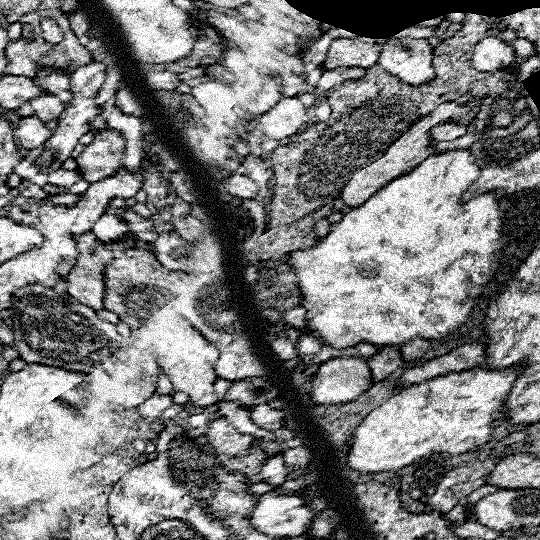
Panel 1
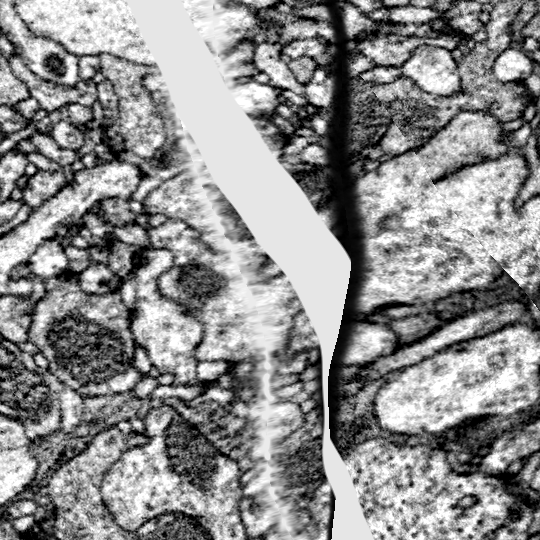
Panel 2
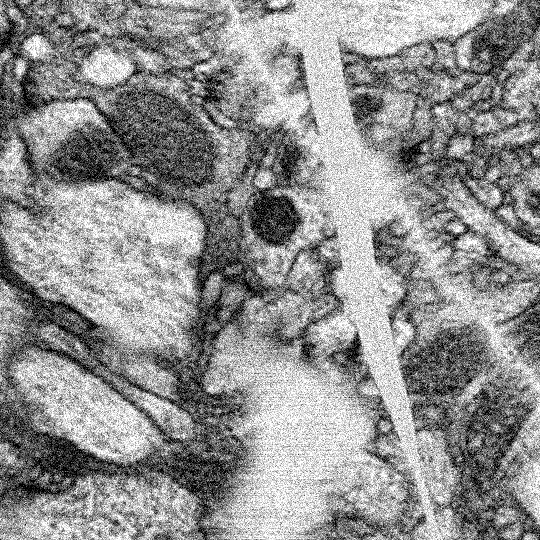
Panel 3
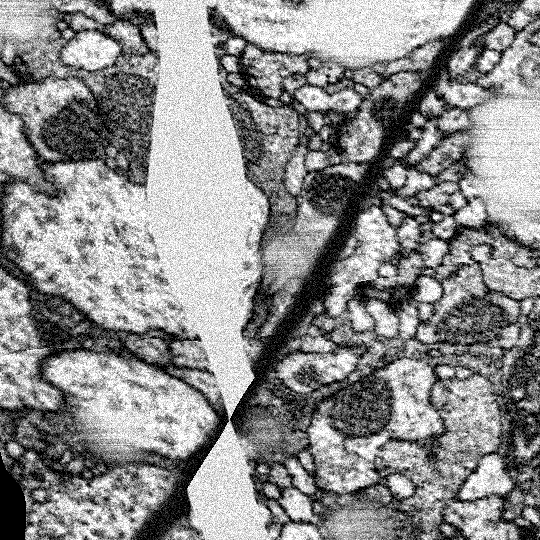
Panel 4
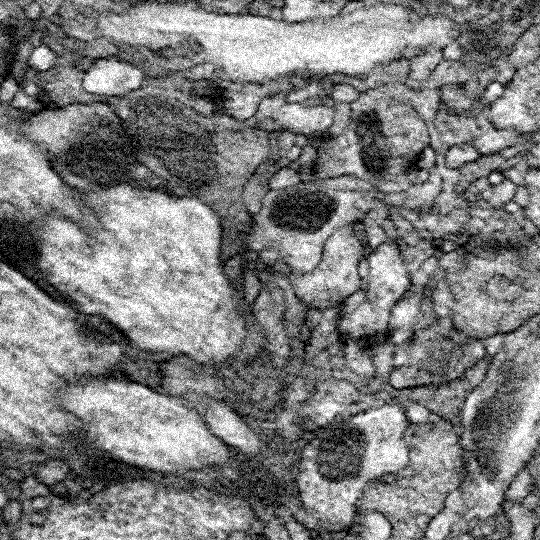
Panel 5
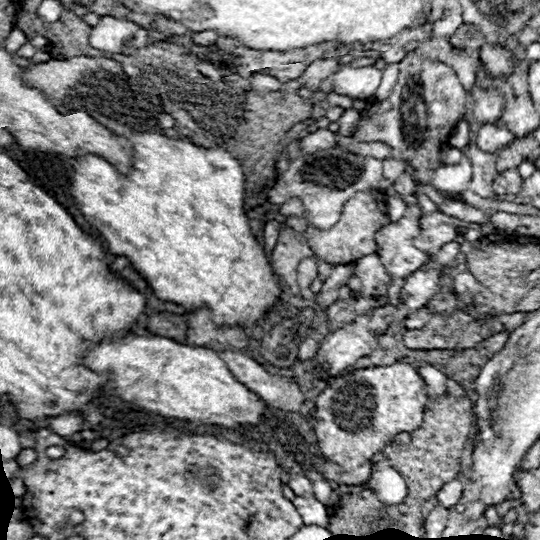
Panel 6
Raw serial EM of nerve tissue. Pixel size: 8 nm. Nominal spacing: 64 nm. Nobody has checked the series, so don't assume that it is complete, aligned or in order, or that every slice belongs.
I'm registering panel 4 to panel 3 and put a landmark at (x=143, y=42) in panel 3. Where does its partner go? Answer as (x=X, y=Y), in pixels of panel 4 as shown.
(x=130, y=23)

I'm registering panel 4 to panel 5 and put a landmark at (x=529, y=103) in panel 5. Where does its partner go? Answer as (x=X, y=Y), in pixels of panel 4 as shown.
(x=527, y=73)

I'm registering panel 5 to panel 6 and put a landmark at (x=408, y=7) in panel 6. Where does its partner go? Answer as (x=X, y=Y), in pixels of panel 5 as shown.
(x=380, y=43)

